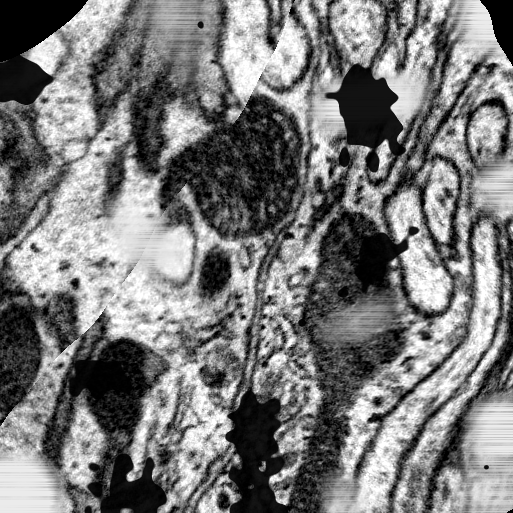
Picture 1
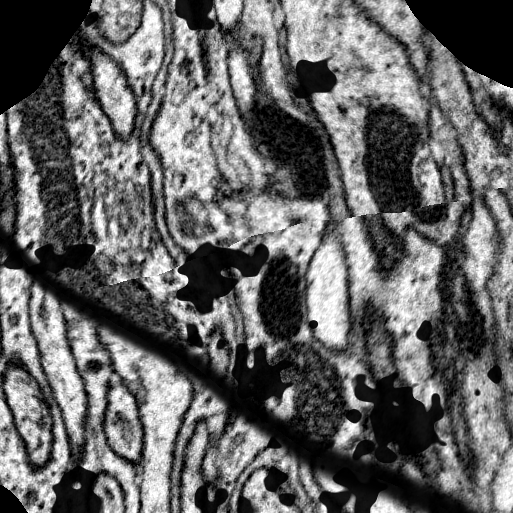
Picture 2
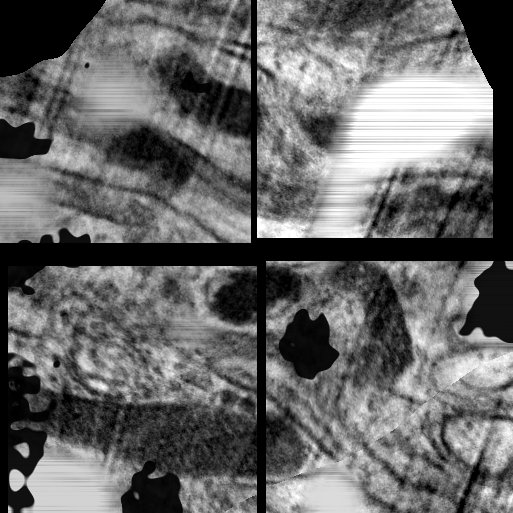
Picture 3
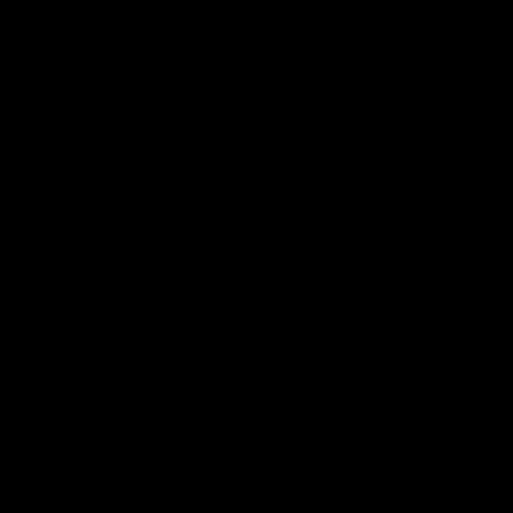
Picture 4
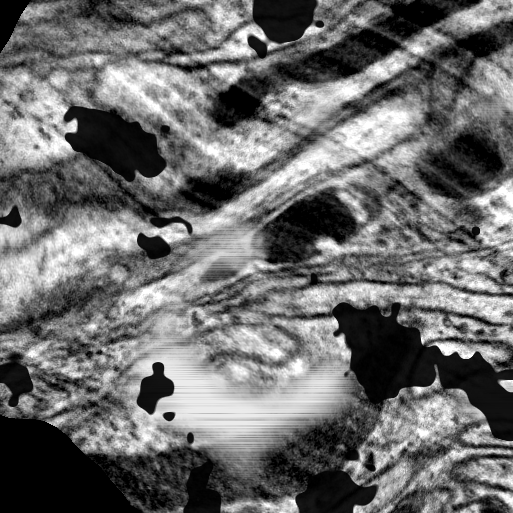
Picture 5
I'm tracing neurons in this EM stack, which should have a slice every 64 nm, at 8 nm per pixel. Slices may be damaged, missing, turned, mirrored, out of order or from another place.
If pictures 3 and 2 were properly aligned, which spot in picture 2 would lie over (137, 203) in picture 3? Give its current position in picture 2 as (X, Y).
(248, 171)

